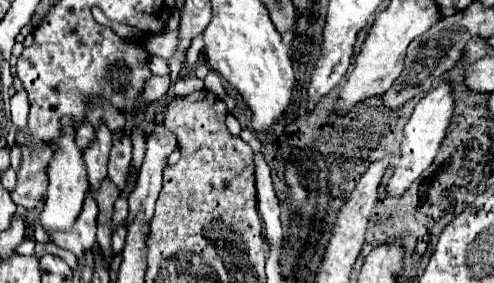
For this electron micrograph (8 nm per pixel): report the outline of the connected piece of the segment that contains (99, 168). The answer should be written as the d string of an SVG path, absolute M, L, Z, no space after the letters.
M100 126L96 130L96 140L84 150L84 164L88 170L88 182L90 182L90 192L98 190L100 182L106 178L106 164L112 148L112 132L108 132L106 126Z

